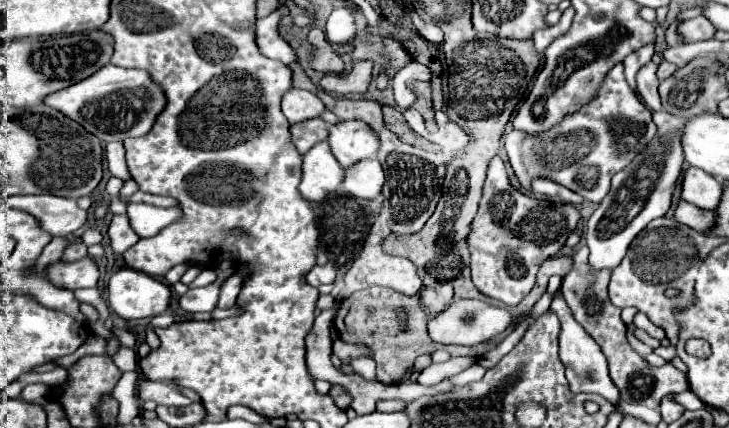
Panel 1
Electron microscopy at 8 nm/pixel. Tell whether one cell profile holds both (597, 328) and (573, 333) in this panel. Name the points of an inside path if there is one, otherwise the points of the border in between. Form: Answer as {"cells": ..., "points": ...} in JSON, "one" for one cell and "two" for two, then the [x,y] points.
{"cells":"two","points":[[559,293],[565,298],[569,309],[573,312],[575,321],[578,321],[579,325],[595,339],[601,351],[605,354],[609,373],[613,381]]}

